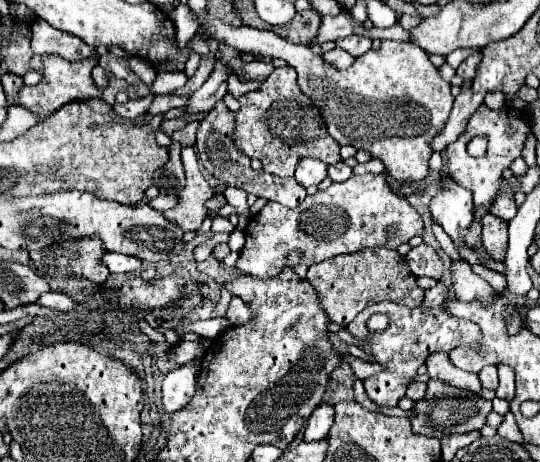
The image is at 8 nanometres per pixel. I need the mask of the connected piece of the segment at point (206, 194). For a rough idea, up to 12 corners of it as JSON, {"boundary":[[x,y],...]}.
{"boundary":[[192,147],[182,149],[186,185],[164,215],[184,231],[198,231],[212,193]]}

